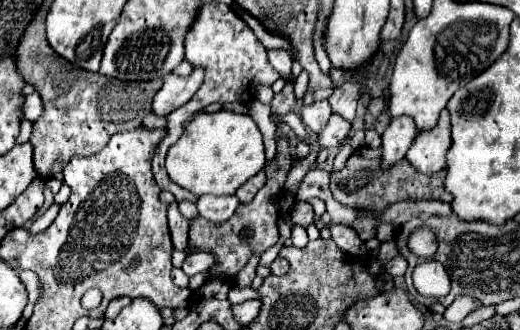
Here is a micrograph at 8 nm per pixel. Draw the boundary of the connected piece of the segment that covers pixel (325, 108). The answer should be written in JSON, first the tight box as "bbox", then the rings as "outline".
{"bbox":[301,100,331,134],"outline":[[[327,100],[313,102],[313,104],[301,108],[301,120],[305,122],[305,126],[313,134],[319,134],[321,128],[325,128],[325,122],[329,120],[329,116],[331,116],[331,110],[329,110],[329,102]]]}

